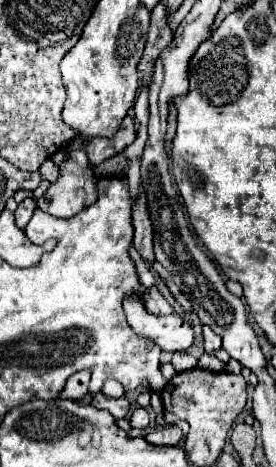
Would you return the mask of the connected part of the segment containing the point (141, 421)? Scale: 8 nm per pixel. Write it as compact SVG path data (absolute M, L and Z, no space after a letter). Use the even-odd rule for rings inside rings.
M137 407L129 419L131 427L135 429L147 429L149 427L149 413L143 409L143 407Z

